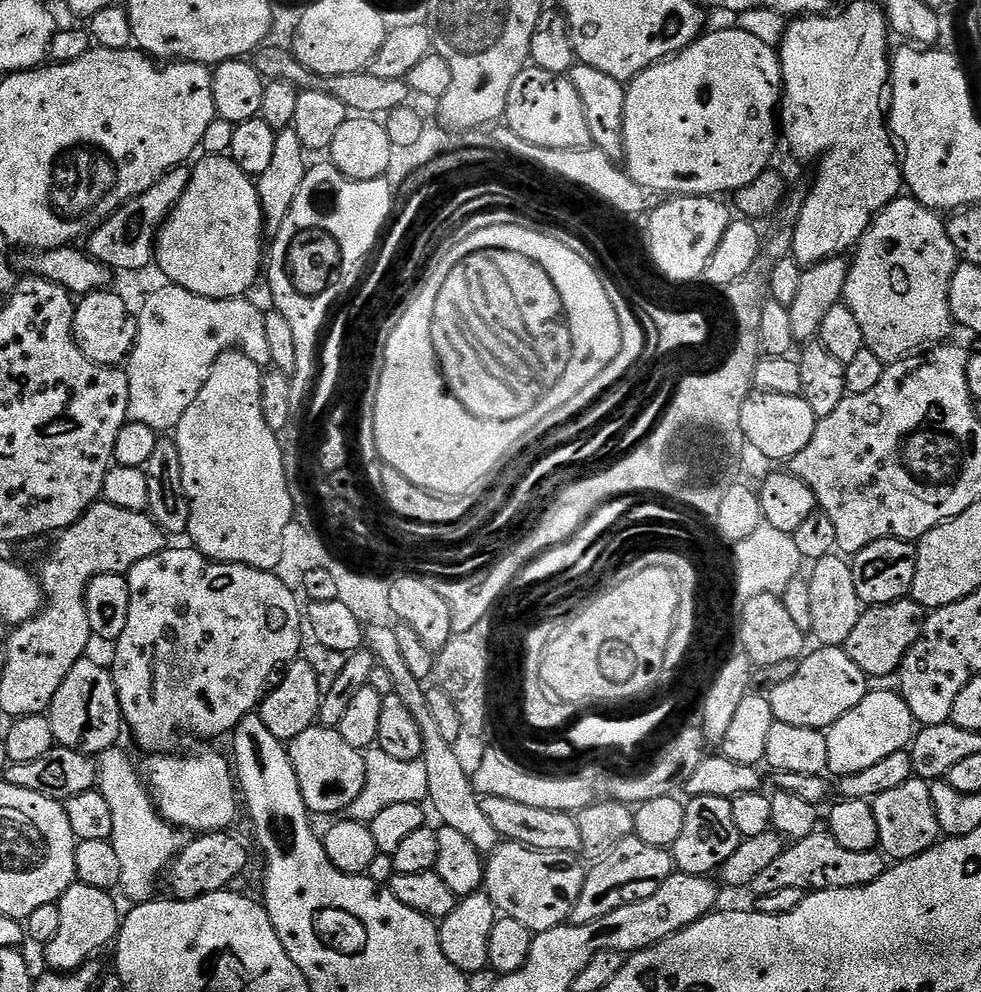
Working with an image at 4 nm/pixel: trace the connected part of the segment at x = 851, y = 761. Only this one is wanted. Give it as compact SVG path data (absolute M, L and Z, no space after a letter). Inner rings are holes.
M869 691L866 698L862 698L862 702L858 702L858 706L854 706L854 710L850 710L850 714L842 714L842 718L838 718L838 722L834 722L832 727L826 732L826 750L830 754L828 759L828 772L839 778L841 776L849 776L850 774L858 774L862 770L866 770L869 766L882 762L882 758L887 758L889 754L898 754L905 751L911 745L914 735L914 721L910 714L910 706L906 706L906 702L900 697L899 691L892 692L876 692Z

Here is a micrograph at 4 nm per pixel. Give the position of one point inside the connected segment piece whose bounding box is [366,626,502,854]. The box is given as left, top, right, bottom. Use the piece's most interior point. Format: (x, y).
(451, 793)

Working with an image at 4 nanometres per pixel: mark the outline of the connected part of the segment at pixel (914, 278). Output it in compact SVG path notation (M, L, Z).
M910 196L897 197L864 233L854 254L856 258L849 267L844 302L857 319L858 326L862 327L865 347L878 355L886 366L925 348L945 343L954 329L949 288L959 267L960 255L949 238L947 223L936 211L928 216L929 210Z

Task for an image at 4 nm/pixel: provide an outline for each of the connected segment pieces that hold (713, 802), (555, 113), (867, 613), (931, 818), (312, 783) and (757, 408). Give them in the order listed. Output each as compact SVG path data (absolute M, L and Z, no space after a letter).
M693 796L686 804L686 823L682 826L682 834L678 834L678 842L674 842L670 849L675 871L711 877L726 862L726 858L738 850L741 839L738 826L734 826L731 800Z
M535 66L524 68L510 86L504 120L510 131L532 146L568 151L593 147L582 98L578 98L578 90L568 76L555 76Z
M911 598L865 607L858 618L858 626L854 626L854 631L842 647L846 655L854 658L856 665L870 678L899 673L901 662L914 642L918 642L925 619L926 609Z
M913 778L895 790L886 790L871 801L874 819L878 822L879 851L889 861L899 862L920 856L941 839L938 814L934 810L929 781Z
M313 726L298 734L298 738L287 745L287 750L309 813L317 817L347 813L358 794L362 794L362 786L366 786L364 752L346 743L339 730L323 726Z
M759 390L753 391L753 393L753 396L750 396L750 394L744 396L744 405L742 406L742 434L745 441L751 447L753 444L768 460L791 461L792 457L802 450L806 450L810 438L814 438L814 430L818 419L814 414L814 410L810 410L810 406L801 395L790 396L788 394L774 394L773 392Z

